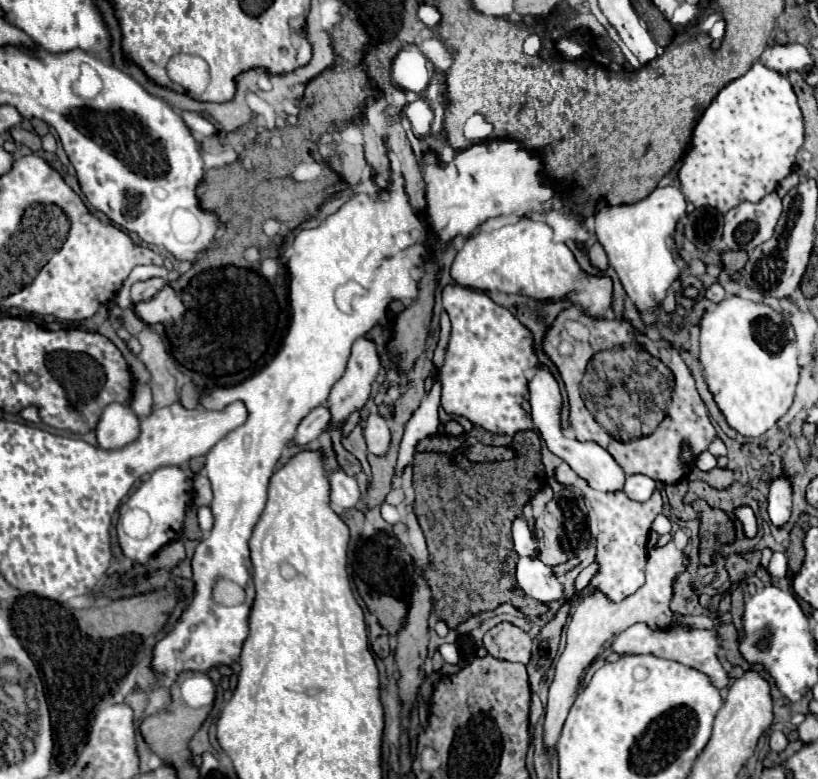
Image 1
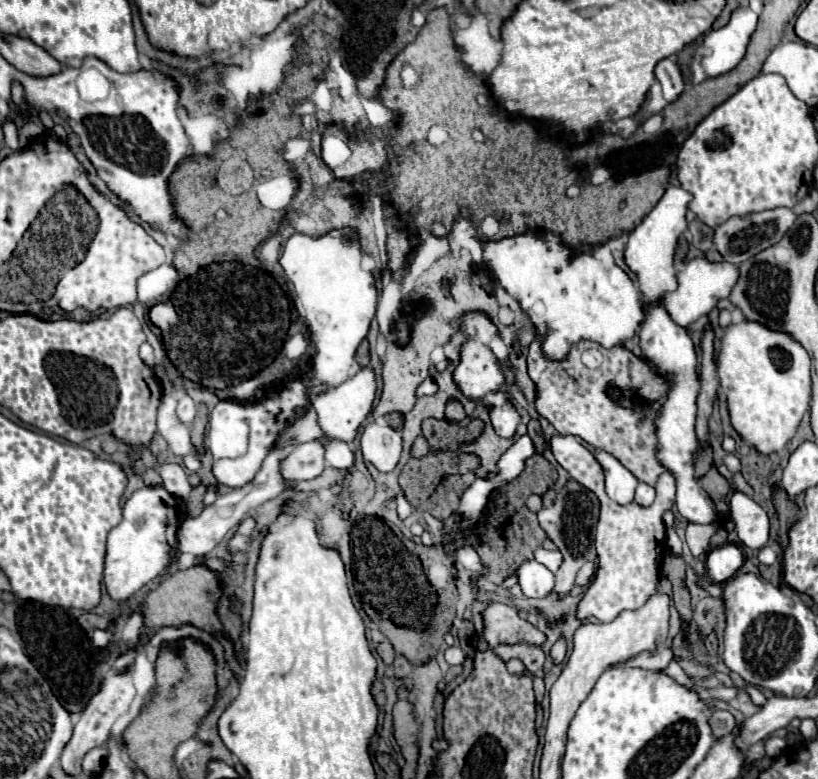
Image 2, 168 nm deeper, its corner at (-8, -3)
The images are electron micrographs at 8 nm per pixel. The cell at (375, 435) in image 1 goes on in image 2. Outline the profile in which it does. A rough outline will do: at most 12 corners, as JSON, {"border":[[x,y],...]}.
{"border":[[371,418],[361,450],[379,472],[401,456],[401,432]]}

